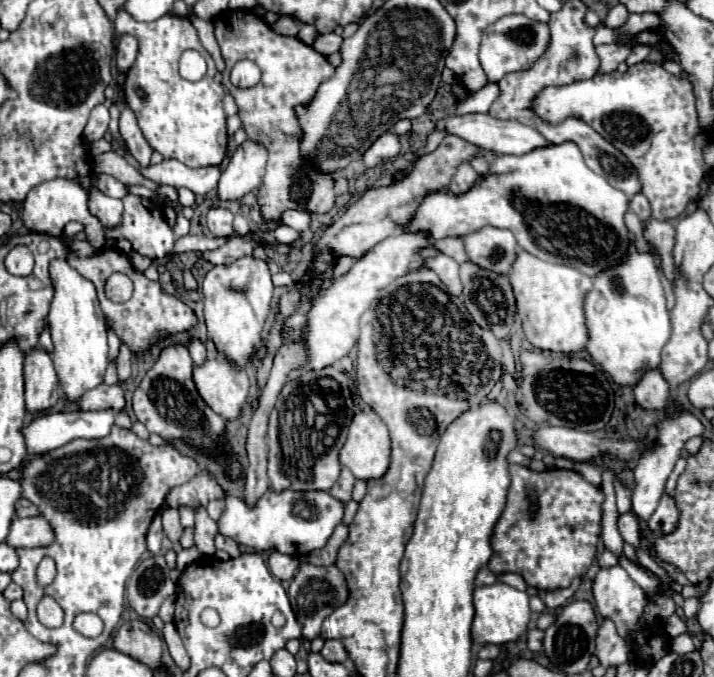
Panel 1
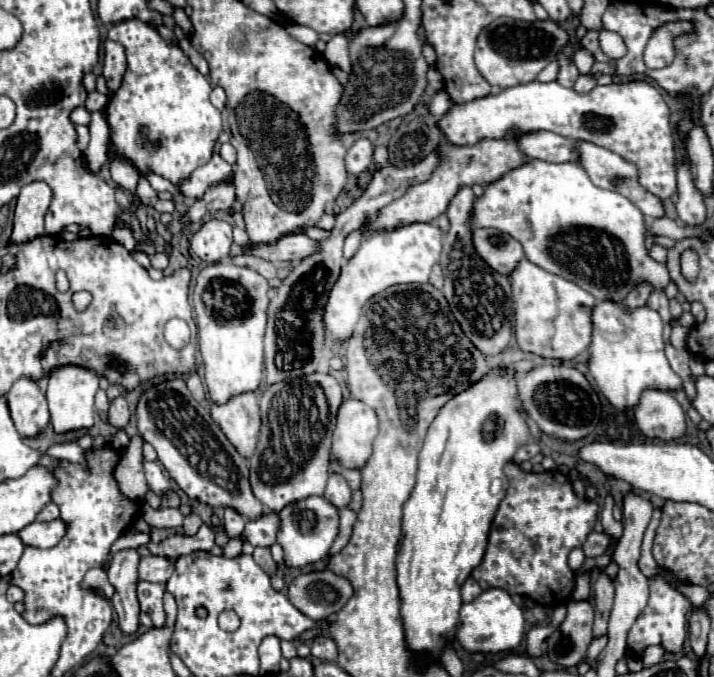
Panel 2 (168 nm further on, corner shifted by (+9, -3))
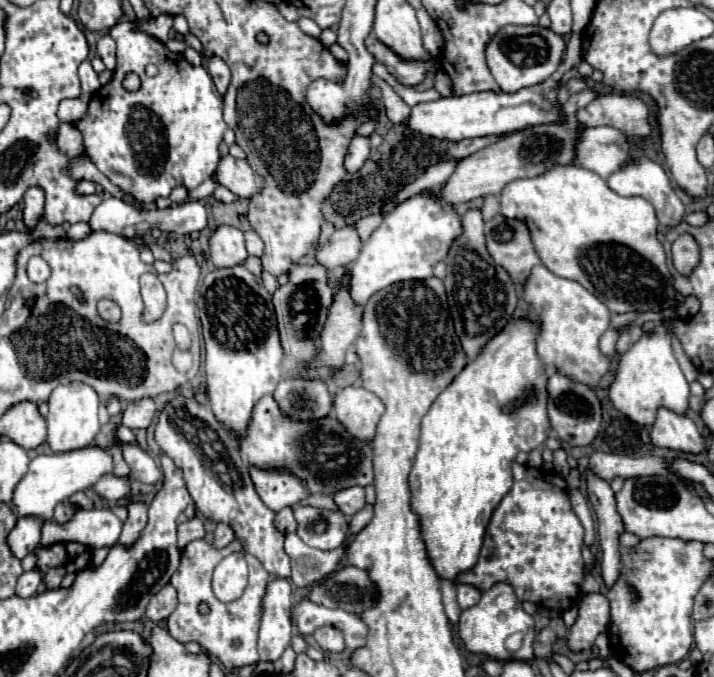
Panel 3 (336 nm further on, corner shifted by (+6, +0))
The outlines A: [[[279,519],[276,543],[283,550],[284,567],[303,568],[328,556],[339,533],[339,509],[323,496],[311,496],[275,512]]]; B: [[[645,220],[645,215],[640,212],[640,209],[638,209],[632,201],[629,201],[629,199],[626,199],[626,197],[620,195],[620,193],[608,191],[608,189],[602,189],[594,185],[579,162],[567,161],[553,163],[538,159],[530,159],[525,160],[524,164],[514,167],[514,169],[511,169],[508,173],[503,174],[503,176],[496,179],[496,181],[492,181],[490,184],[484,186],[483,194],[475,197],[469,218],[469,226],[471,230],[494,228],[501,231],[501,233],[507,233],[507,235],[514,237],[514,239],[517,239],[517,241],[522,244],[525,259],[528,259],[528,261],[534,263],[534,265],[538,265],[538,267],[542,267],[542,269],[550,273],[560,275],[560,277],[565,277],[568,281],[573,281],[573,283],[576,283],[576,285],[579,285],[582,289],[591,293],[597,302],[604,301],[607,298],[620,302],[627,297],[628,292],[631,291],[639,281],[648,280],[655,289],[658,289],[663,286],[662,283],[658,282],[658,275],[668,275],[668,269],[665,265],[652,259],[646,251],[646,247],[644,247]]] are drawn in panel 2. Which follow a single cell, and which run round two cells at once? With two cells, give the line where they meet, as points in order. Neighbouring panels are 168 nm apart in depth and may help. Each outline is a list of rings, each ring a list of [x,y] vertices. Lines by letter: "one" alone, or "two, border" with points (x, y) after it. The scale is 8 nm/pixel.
A: one
B: one

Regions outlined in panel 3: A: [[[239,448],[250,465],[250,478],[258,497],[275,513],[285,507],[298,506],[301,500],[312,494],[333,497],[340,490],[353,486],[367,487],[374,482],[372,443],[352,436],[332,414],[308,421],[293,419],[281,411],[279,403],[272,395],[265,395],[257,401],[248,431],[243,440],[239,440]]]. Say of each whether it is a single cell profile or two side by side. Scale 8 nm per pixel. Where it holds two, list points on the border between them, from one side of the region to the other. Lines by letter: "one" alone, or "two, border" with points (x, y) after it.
A: two, border (250, 467), (260, 467), (273, 471), (288, 471), (303, 482), (304, 488), (309, 495)

